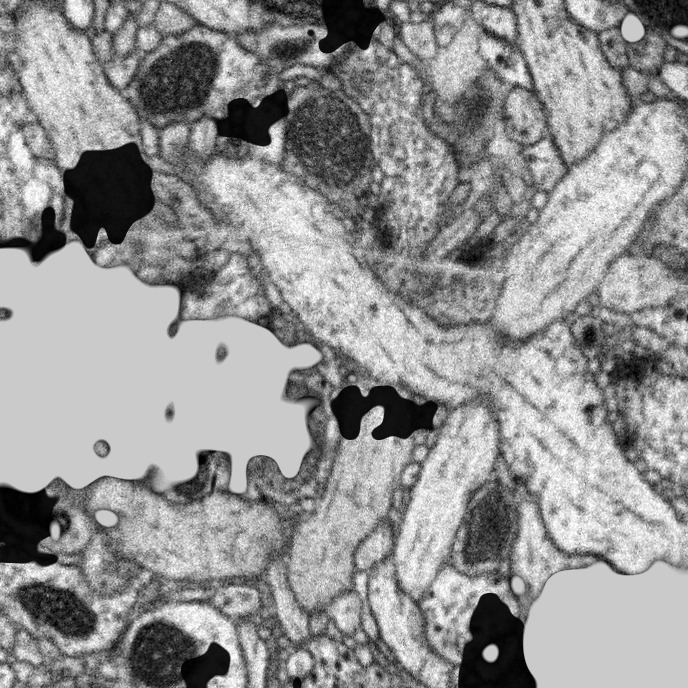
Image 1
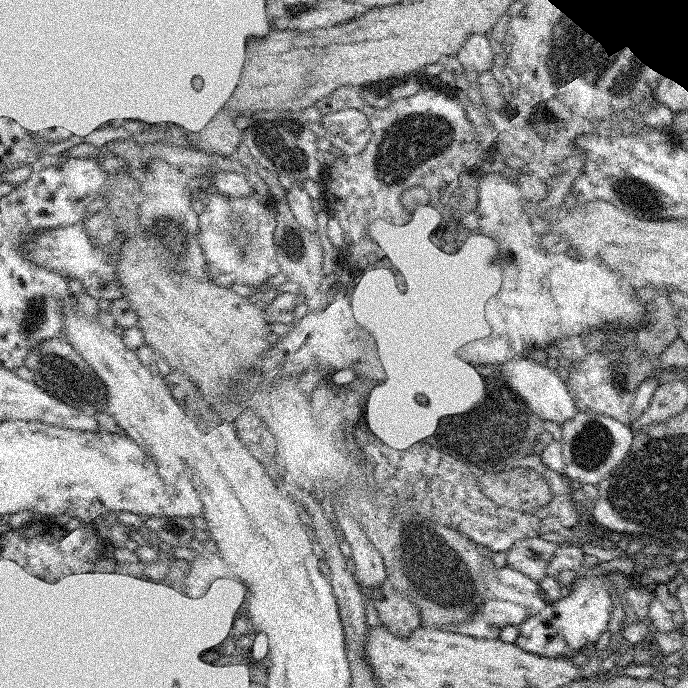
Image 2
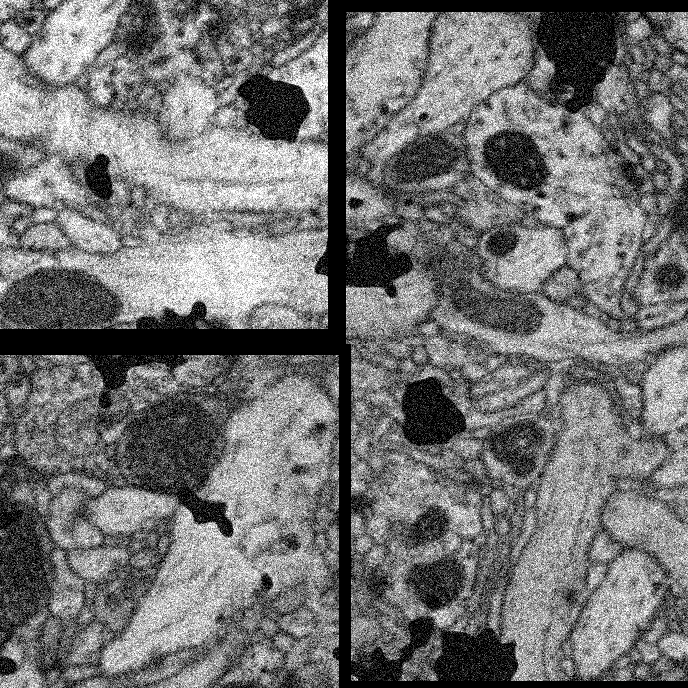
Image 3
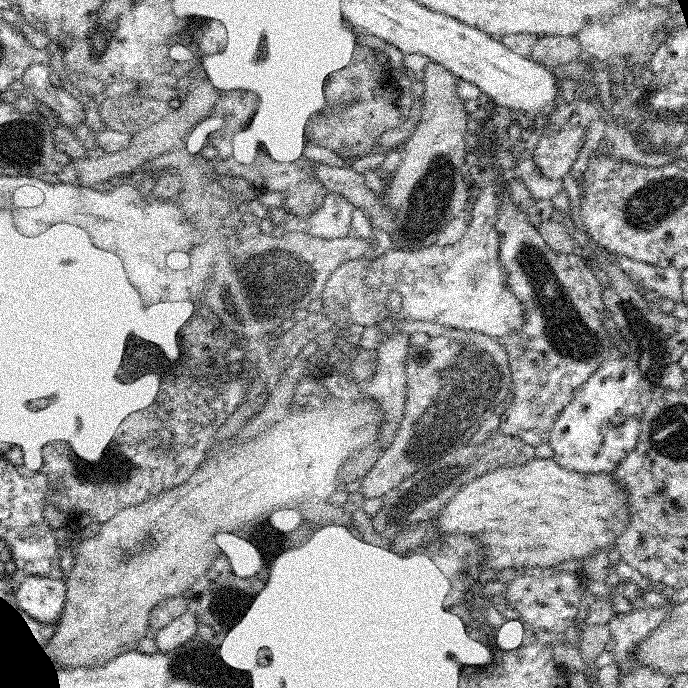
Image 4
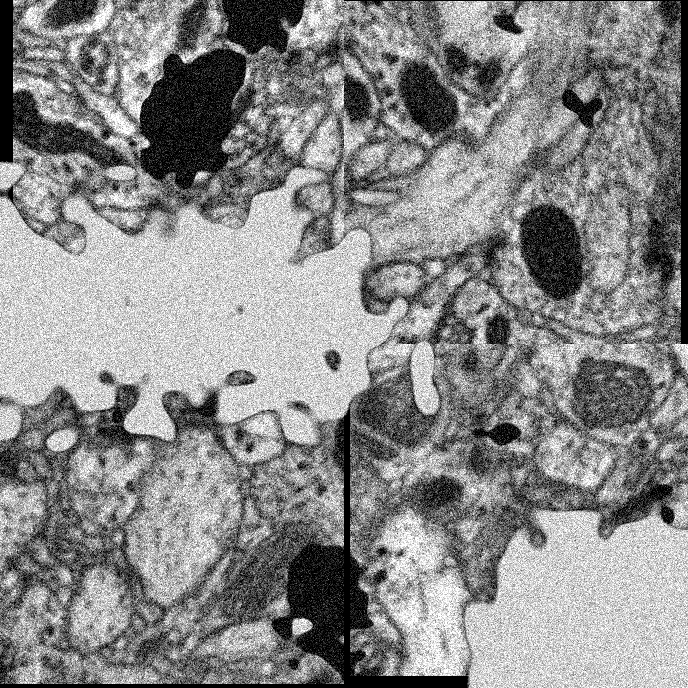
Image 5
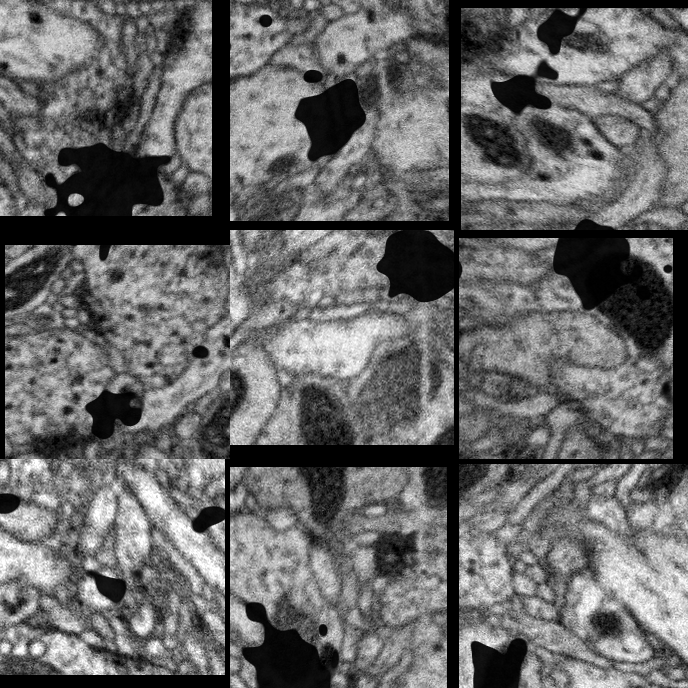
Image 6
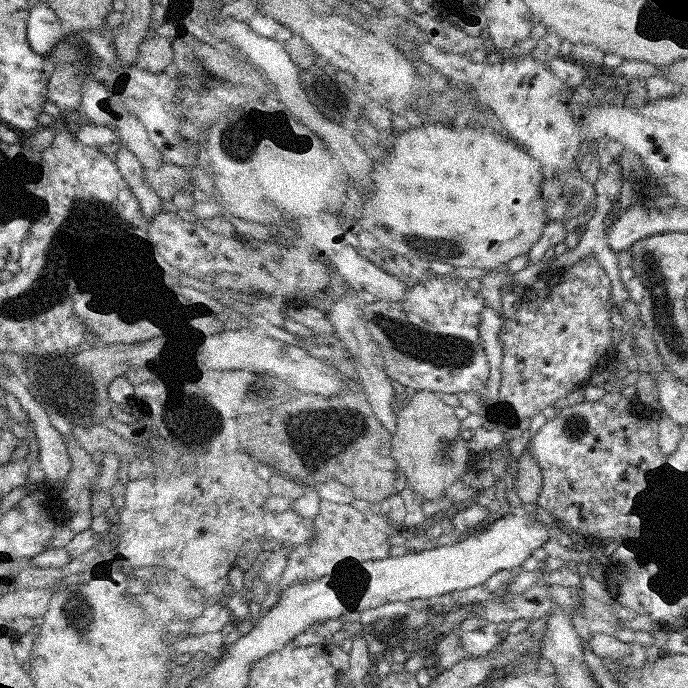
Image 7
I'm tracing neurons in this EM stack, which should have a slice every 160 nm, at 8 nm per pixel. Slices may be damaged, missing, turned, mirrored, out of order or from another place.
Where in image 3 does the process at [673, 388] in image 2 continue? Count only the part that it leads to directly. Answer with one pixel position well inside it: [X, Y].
[67, 600]

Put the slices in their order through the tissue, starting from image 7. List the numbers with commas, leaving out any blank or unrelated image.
7, 6, 5, 4, 3, 2, 1

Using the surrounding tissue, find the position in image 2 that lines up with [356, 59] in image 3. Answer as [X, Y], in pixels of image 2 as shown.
[51, 500]

